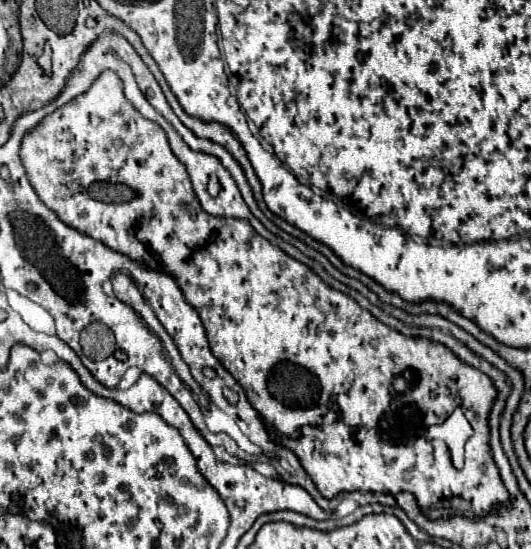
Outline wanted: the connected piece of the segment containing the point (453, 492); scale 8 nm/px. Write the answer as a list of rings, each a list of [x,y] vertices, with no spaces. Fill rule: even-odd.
[[[103,71],[85,93],[29,129],[21,141],[21,163],[39,199],[47,207],[53,207],[63,223],[85,231],[131,259],[145,261],[149,267],[161,267],[161,271],[169,271],[177,279],[187,303],[195,307],[205,325],[211,353],[243,387],[265,429],[271,431],[273,441],[281,441],[281,445],[297,455],[325,499],[333,499],[345,491],[391,495],[407,491],[413,493],[421,513],[431,521],[455,515],[477,521],[475,511],[489,513],[493,507],[511,503],[489,447],[489,413],[497,399],[493,381],[483,371],[461,363],[443,343],[407,337],[387,327],[369,311],[361,309],[355,299],[321,283],[321,277],[313,275],[307,265],[285,255],[285,251],[267,239],[261,239],[261,235],[249,227],[247,219],[223,219],[205,213],[193,193],[185,165],[169,147],[165,131],[145,119],[125,99],[121,79],[115,71]],[[403,373],[407,373],[407,379],[413,383],[409,383],[405,395],[393,399],[393,379]],[[277,401],[291,409],[317,407],[313,407],[313,411],[285,411]],[[455,407],[463,409],[475,431],[465,445],[463,469],[451,465],[445,443],[427,439],[427,427],[441,423]],[[457,499],[469,499],[469,511],[449,505],[451,501],[457,503]]]

